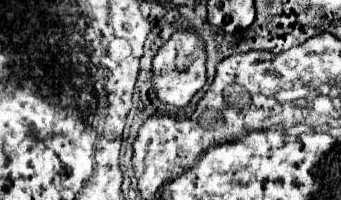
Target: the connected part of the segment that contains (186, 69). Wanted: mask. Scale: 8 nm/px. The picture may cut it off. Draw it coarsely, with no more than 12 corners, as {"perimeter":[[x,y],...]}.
{"perimeter":[[176,31],[152,59],[152,89],[186,109],[206,83],[206,53]]}

